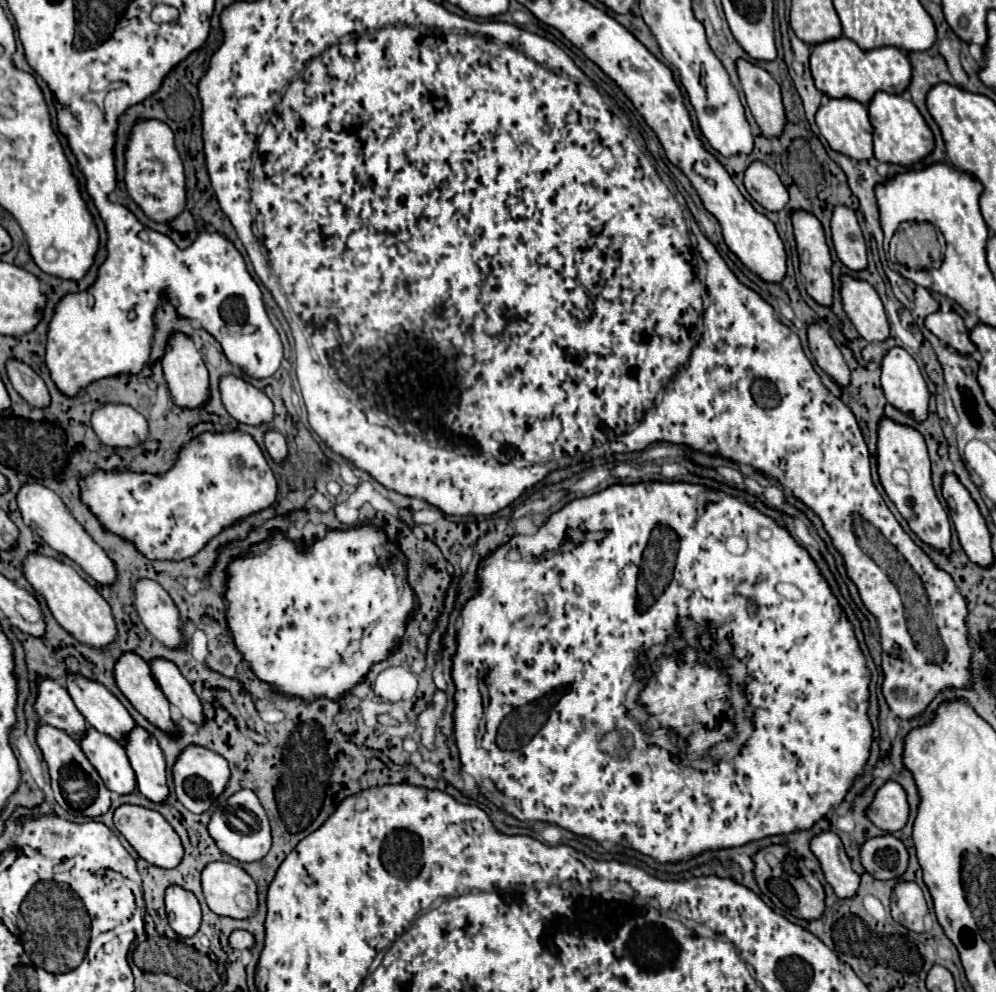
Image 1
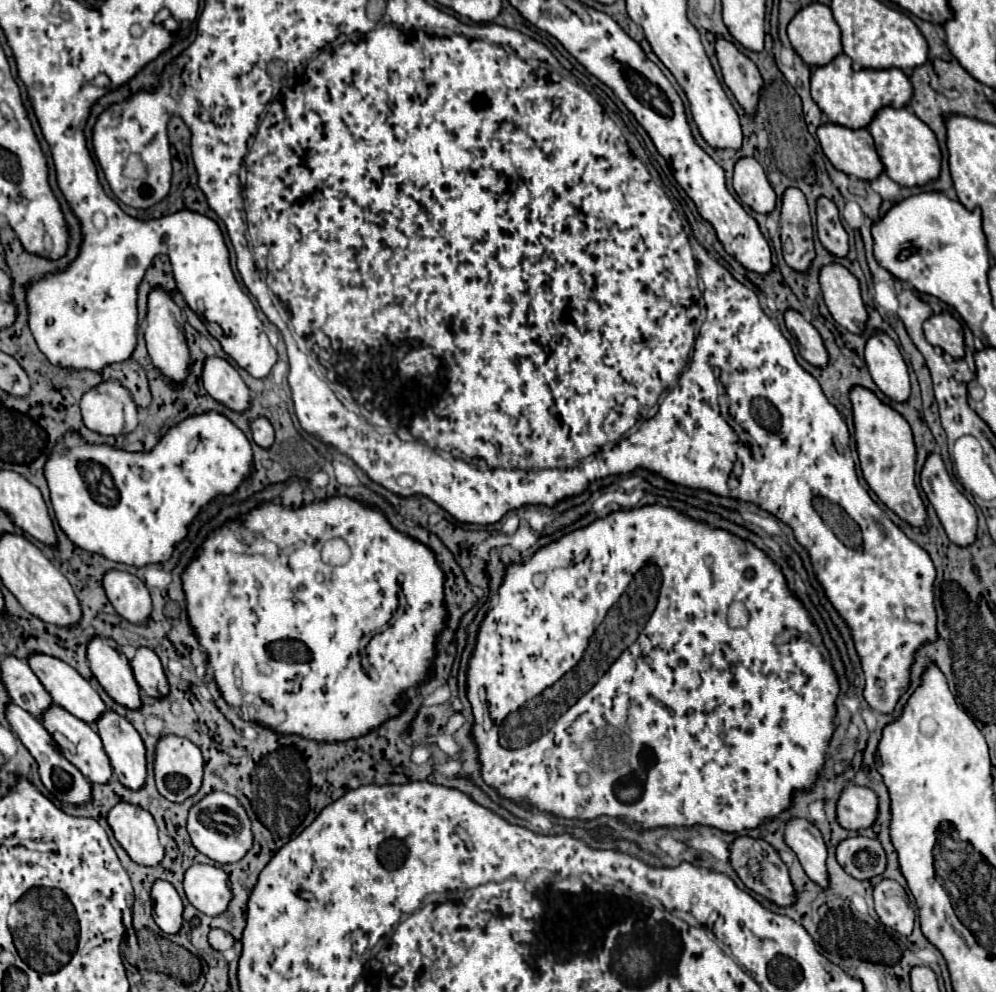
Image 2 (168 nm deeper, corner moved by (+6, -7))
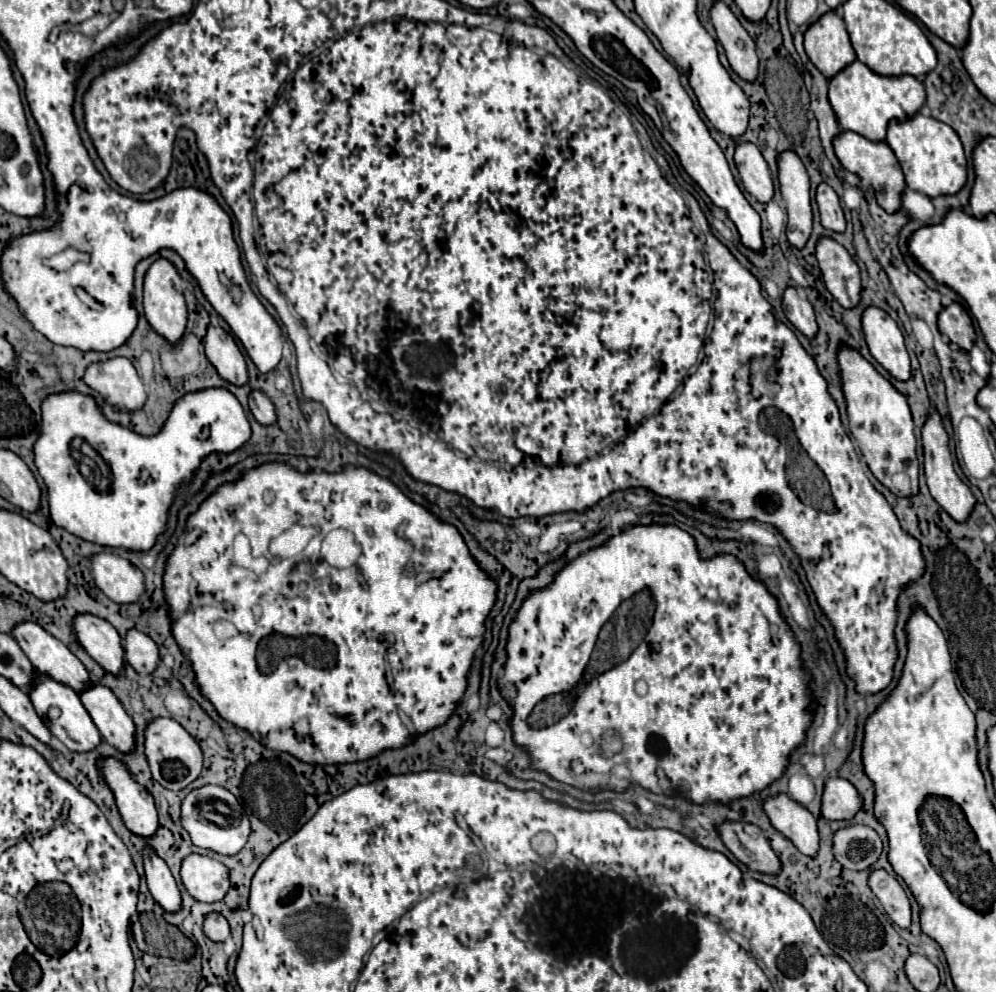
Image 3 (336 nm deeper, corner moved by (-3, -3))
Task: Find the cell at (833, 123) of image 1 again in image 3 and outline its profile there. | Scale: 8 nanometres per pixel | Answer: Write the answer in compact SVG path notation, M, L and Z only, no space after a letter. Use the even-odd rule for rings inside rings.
M841 131L839 135L833 137L833 147L835 147L835 155L841 161L841 165L847 171L859 175L865 183L869 183L875 189L877 203L887 213L893 213L901 207L901 193L905 189L905 181L903 181L903 173L899 169L899 161L895 161L895 153L891 153L891 149L885 141L869 141L859 133Z

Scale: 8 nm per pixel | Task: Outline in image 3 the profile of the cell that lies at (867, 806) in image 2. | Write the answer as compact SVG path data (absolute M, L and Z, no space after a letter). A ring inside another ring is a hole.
M831 777L825 783L823 791L823 803L821 803L821 815L825 819L853 819L863 807L863 799L857 791L857 787L841 777Z

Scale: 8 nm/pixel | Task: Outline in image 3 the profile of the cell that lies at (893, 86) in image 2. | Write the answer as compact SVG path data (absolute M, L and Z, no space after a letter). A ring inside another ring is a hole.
M853 61L829 79L829 103L843 129L855 131L871 141L883 141L887 121L891 121L891 117L911 117L921 109L925 103L925 87L913 75L885 77L873 73L861 61Z

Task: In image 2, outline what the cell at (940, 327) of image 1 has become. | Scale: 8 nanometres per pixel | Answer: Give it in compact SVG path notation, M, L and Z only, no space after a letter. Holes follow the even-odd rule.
M950 313L932 315L924 323L924 335L932 345L944 349L948 355L964 357L962 325Z

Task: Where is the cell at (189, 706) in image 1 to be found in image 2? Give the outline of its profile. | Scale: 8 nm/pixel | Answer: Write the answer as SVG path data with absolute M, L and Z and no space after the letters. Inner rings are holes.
M138 647L134 659L130 661L134 679L138 681L138 687L150 695L150 697L162 697L168 693L168 681L162 669L162 663L158 655L152 649Z

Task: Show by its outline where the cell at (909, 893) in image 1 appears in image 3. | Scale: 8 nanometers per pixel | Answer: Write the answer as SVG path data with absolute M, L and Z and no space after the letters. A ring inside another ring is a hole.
M879 869L871 873L869 887L881 901L891 921L897 923L901 929L909 929L911 927L911 903L901 883L887 871Z

